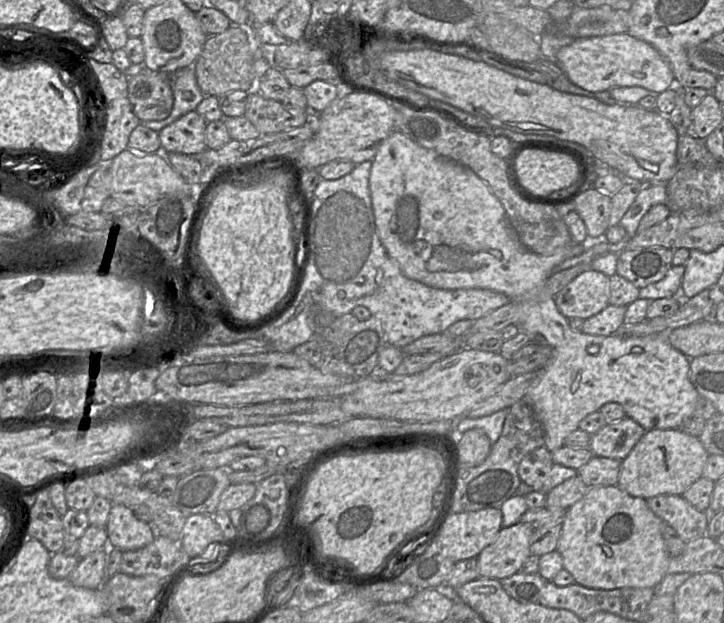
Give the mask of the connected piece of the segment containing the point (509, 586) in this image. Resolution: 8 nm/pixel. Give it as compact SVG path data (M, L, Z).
M520 571L500 580L507 594L521 603L538 603L540 591L546 582L538 573L523 574Z

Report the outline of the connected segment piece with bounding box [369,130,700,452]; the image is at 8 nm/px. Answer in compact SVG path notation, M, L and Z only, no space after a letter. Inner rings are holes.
M394 130L381 143L379 149L372 159L372 167L369 176L369 190L374 212L374 219L379 238L388 256L395 262L402 274L409 279L418 281L427 286L443 289L488 289L505 294L511 301L523 305L523 319L521 320L521 329L525 331L530 341L537 343L538 346L547 346L551 349L551 357L547 364L541 369L540 378L526 391L524 399L531 405L544 431L544 447L550 452L564 446L565 438L573 431L579 429L580 421L587 415L599 411L601 407L610 402L616 402L623 406L626 416L632 418L640 424L646 431L653 429L675 429L678 428L686 419L692 417L698 398L698 391L690 380L690 358L672 347L666 340L666 334L649 334L639 337L619 337L614 334L609 336L590 335L584 332L574 331L568 324L568 318L562 315L552 297L545 288L548 278L554 272L554 268L563 261L583 253L587 248L595 243L588 237L585 241L575 244L571 243L558 248L552 255L539 255L526 249L520 242L515 230L511 226L505 210L490 191L487 185L468 167L455 161L439 156L437 153L423 148L413 142L402 132ZM590 345L599 345L599 351L592 355L587 351Z

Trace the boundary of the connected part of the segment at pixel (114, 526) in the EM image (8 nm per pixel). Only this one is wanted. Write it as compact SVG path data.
M113 504L106 524L109 548L121 551L137 550L150 544L155 538L151 523L137 519L133 510Z

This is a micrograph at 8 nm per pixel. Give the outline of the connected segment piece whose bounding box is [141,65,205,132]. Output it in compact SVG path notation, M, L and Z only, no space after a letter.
M189 65L169 75L174 96L174 105L170 115L163 120L141 121L142 125L156 132L160 132L186 113L196 110L205 98L197 83L194 65Z

